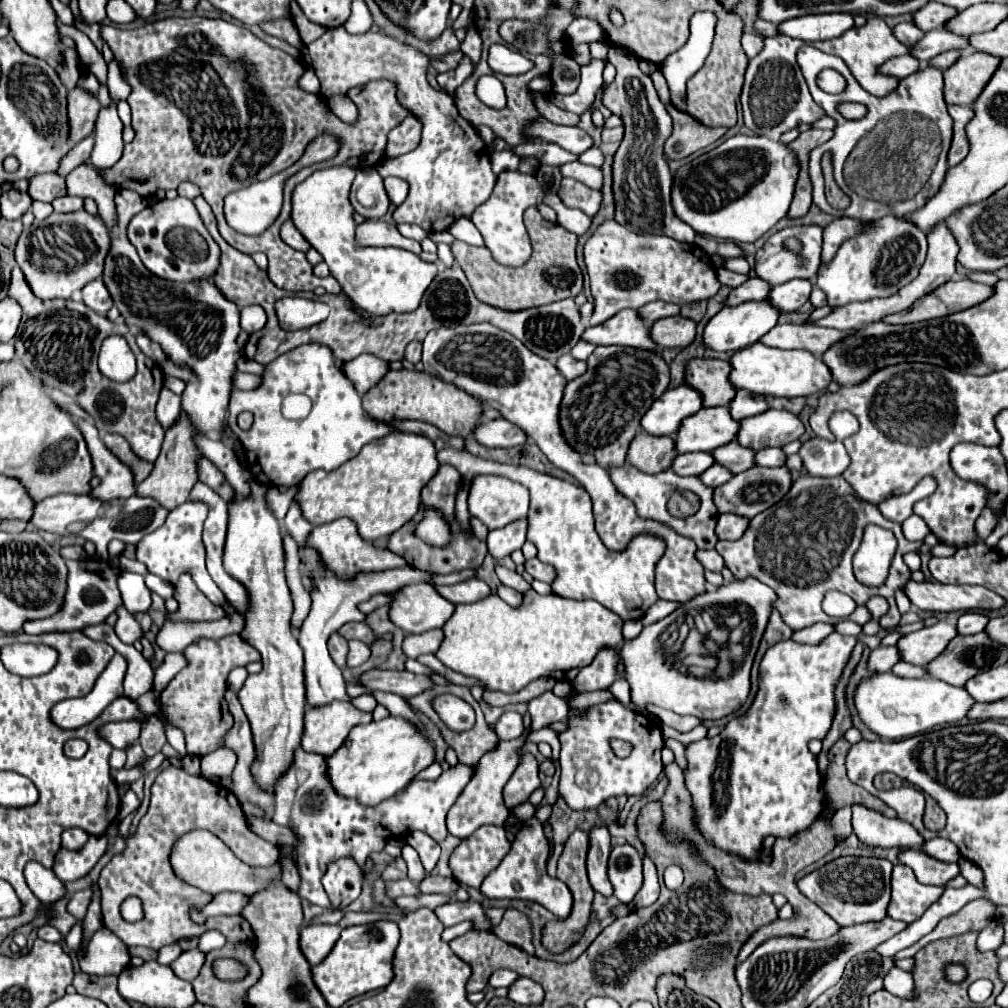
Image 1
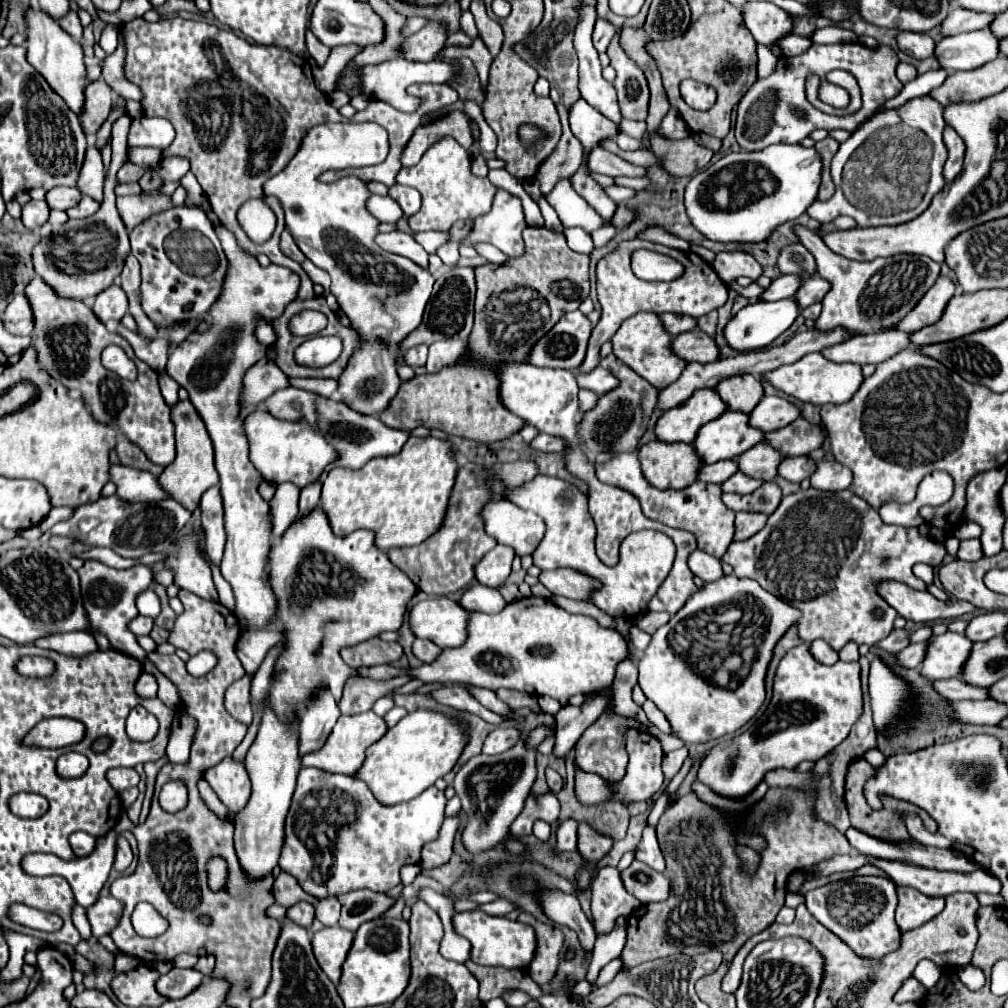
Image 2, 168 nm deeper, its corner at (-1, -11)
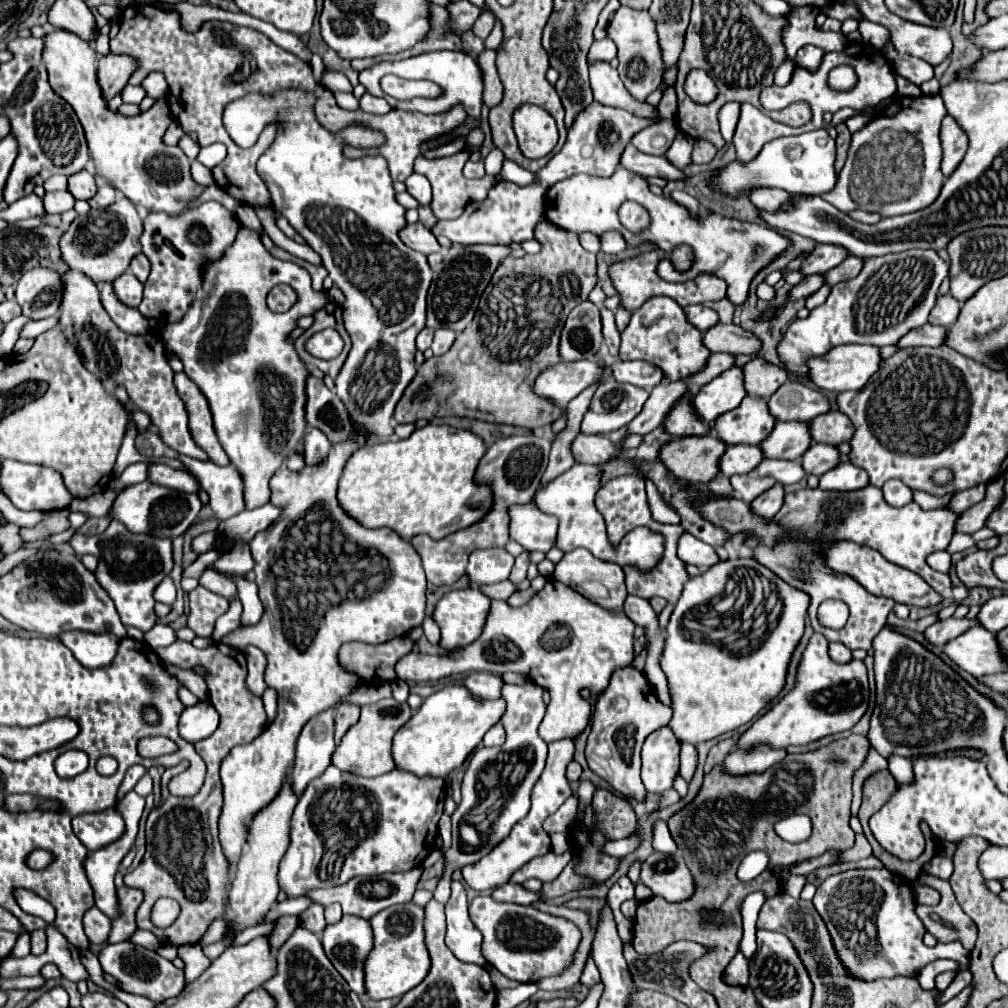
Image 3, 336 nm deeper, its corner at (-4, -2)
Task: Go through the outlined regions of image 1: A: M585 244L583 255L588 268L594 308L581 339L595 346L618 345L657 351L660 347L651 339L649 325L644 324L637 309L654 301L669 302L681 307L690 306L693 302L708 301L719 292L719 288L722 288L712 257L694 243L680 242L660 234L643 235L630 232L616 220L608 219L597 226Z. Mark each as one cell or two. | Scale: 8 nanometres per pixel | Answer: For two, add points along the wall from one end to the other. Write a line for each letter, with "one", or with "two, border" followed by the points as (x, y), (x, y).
A: two, border (636, 310), (624, 308), (601, 323), (586, 325)

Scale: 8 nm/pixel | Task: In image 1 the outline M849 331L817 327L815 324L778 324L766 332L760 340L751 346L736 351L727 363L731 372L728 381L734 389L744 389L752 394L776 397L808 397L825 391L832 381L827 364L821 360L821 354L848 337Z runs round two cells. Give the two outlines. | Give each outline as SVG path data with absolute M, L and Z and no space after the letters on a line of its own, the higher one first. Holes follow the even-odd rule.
M778 324L760 337L759 342L771 348L802 349L821 357L821 354L848 337L849 331L817 327L815 324Z
M759 341L736 351L727 363L731 369L728 381L734 389L744 389L764 397L808 397L825 391L832 381L831 372L821 357L802 349L771 348Z

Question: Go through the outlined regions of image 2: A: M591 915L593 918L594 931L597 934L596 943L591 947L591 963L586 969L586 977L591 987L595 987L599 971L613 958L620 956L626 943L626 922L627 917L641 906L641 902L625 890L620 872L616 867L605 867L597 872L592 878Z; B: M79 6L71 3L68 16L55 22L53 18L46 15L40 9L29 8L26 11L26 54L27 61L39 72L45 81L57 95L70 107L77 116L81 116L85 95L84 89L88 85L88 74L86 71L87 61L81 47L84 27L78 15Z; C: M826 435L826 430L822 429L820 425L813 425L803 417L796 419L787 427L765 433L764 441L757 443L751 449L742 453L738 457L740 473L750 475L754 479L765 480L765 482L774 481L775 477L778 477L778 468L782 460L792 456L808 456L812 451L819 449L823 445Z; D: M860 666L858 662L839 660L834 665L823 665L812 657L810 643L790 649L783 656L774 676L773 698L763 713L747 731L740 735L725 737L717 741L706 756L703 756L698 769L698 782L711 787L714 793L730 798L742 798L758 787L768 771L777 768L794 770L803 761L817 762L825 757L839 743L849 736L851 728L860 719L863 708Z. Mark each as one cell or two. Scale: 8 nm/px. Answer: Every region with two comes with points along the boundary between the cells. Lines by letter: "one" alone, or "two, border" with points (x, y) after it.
A: two, border (626, 917), (621, 915), (610, 931), (597, 936)
B: two, border (59, 22), (58, 24), (75, 41), (79, 42)
C: two, border (764, 440), (766, 439), (786, 456)
D: one

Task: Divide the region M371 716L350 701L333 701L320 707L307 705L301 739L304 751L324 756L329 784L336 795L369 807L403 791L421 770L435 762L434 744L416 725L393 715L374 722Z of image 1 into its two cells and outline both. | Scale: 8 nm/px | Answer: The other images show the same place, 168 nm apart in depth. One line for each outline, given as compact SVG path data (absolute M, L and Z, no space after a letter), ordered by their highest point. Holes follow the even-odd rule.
M333 701L320 707L307 705L301 748L324 757L331 755L342 746L352 727L370 723L371 716L350 701Z
M389 715L378 722L351 728L338 750L325 756L329 784L338 796L377 806L400 793L421 770L435 762L434 744L405 719Z

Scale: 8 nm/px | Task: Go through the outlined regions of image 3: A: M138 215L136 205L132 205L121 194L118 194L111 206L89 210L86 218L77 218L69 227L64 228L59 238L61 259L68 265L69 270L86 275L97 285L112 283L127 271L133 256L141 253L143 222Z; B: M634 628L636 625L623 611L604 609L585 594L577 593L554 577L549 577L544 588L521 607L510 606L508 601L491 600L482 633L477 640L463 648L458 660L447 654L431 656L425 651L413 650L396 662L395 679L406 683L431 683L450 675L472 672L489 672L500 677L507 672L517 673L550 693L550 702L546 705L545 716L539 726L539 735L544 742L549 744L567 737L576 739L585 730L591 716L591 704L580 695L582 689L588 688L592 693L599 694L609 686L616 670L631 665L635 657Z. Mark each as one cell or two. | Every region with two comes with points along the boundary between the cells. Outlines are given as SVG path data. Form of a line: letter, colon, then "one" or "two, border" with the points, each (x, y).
A: one
B: one

